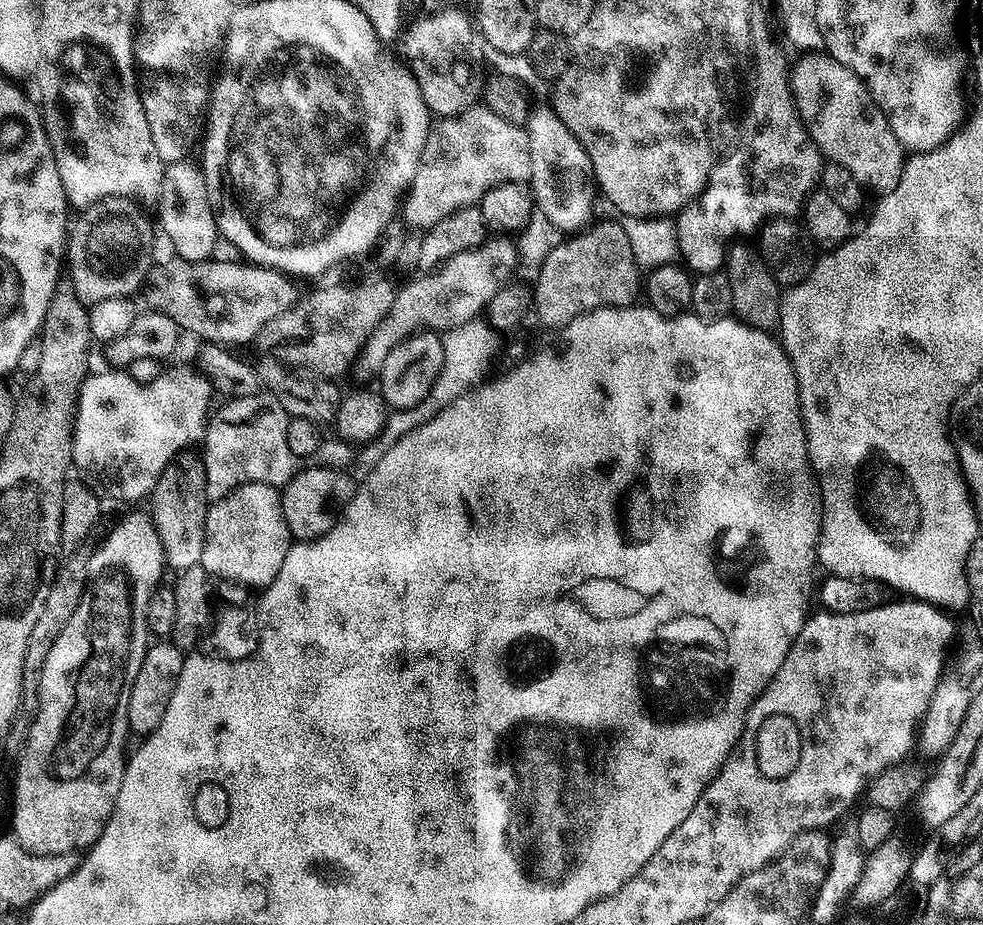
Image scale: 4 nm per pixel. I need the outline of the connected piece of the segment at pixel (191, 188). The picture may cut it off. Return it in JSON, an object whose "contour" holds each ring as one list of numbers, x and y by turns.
{"contour":[[191,159,171,161,165,167,160,193,156,195,154,207,158,217,158,228,164,231,166,239,172,243,181,261,206,260,211,257,212,247,218,238,216,214,206,190,206,178,199,167,191,164]]}

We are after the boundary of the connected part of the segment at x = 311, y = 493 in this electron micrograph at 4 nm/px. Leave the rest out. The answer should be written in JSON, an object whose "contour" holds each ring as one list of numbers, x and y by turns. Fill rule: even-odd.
{"contour":[[304,466,280,492,282,514,290,530,293,541,307,542,317,540,326,530,336,525,340,513,350,502,354,491,354,480,347,471,338,468]]}

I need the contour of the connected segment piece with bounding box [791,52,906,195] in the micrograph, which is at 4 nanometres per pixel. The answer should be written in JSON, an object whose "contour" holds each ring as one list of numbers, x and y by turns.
{"contour":[[807,53,799,58,791,67,792,93,821,155,831,163,846,167,869,191,884,195,894,190,904,173,906,152,865,84,852,70,825,53]]}

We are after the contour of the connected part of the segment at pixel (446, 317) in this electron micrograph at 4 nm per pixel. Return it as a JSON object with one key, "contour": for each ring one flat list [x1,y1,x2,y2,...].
{"contour":[[496,234,485,239,479,248,454,254,445,264,427,273,417,275,417,280,409,282,396,293,394,306,387,318,376,328,376,333,368,340,360,354,358,369,364,376,375,377,386,354,398,346,408,336,421,330,445,333,449,328,457,328,466,322,477,319,487,309,488,303,501,288,508,287,517,275,517,241,504,234]]}

